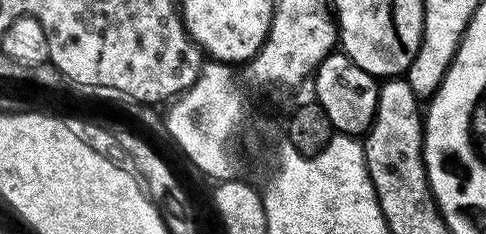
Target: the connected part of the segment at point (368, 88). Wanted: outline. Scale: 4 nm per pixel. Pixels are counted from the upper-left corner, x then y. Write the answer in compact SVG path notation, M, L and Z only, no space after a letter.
M340 50L329 52L327 58L316 67L315 80L315 103L320 105L333 129L342 136L359 137L367 133L373 120L376 119L381 81L377 77L366 74L362 66L358 66Z

